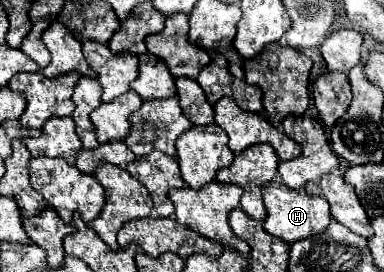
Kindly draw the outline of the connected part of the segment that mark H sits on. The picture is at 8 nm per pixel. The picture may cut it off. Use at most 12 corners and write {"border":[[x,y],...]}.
{"border":[[280,180],[264,186],[264,230],[284,242],[332,220],[320,196]]}

